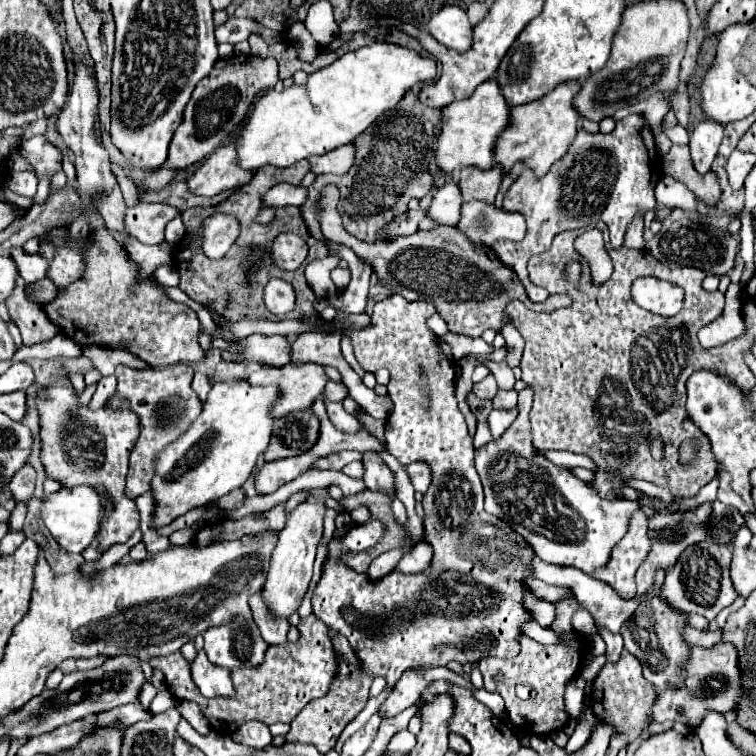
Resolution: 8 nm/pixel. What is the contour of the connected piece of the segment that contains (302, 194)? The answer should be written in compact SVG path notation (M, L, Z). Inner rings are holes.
M281 184L273 186L267 196L265 202L269 202L269 206L301 206L301 202L307 200L307 188L305 186L293 186L293 184Z

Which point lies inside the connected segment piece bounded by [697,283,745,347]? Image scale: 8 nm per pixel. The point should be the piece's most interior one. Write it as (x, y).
(730, 325)

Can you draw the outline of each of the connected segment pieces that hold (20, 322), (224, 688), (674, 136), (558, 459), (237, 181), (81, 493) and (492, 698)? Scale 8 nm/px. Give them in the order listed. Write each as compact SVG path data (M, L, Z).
M19 278L15 292L7 298L11 318L15 320L17 328L21 330L25 346L49 342L51 338L55 338L59 334L59 330L57 330L57 326L51 326L51 322L43 314L41 306L37 306L35 302L29 302L25 298L23 288L25 288L25 282L23 282L23 278Z
M203 650L197 652L197 658L191 664L191 674L193 674L193 682L207 698L219 698L219 696L231 698L231 694L235 694L231 672L227 668L211 664Z
M677 124L677 126L671 128L671 130L665 130L665 134L669 136L669 140L671 140L673 144L687 144L687 142L689 142L689 132L687 132L681 124Z
M551 451L543 452L545 457L555 465L566 466L568 468L584 467L588 470L597 470L594 462L587 456L575 454L569 451Z
M235 140L217 148L203 166L189 178L189 190L199 196L215 196L221 190L233 190L251 182L255 170L239 170L235 162Z
M91 486L63 488L47 496L41 506L41 518L45 526L49 528L51 536L59 542L59 546L67 552L83 552L91 544L91 540L99 532L101 514L103 514L103 498Z
M474 689L473 696L481 703L485 704L492 712L501 719L505 715L505 702L500 694L488 692L485 689Z

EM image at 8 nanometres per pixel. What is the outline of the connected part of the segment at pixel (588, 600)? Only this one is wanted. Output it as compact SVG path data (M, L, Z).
M533 558L533 560L531 560L531 572L533 572L535 578L539 578L539 580L543 580L543 582L547 582L547 584L573 588L573 590L575 590L575 596L577 596L579 602L583 602L583 606L593 614L595 622L597 622L601 628L605 628L605 630L609 630L609 632L613 632L613 634L617 634L617 632L621 630L621 626L625 624L625 620L635 612L639 604L648 595L648 592L646 592L639 598L621 600L619 594L617 594L611 586L603 584L601 580L595 580L595 578L587 576L585 572L579 572L577 568L559 568L559 566L551 566L551 564L547 564L547 562L539 560L539 558Z

